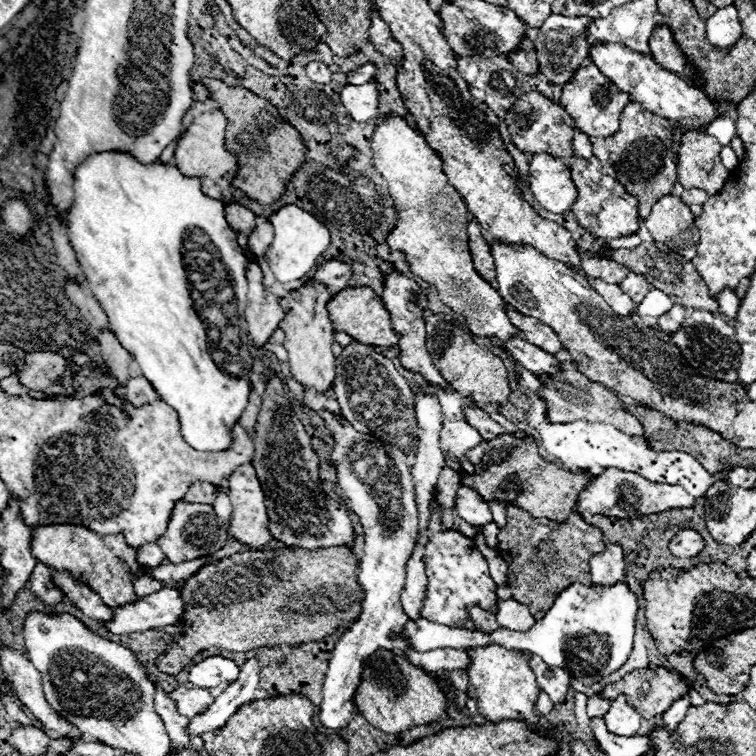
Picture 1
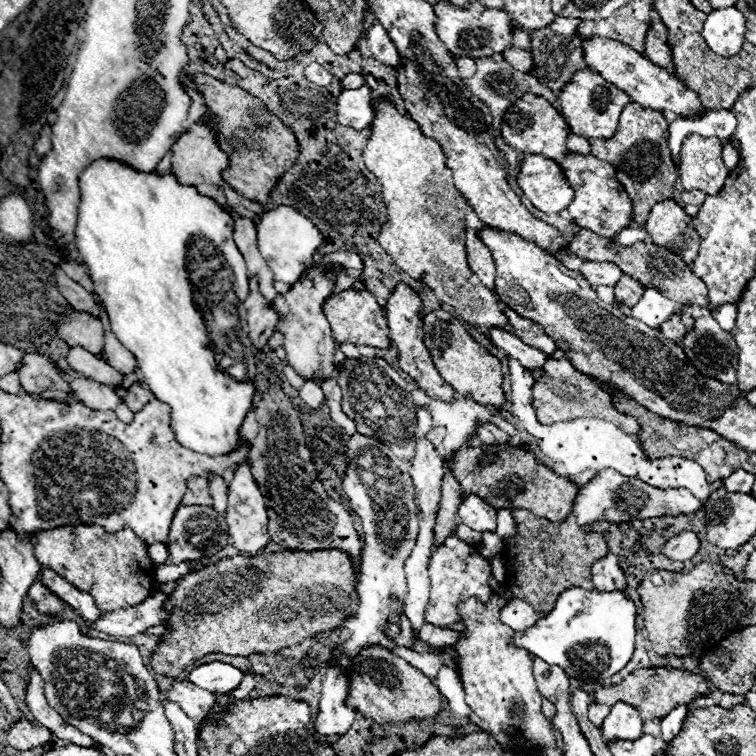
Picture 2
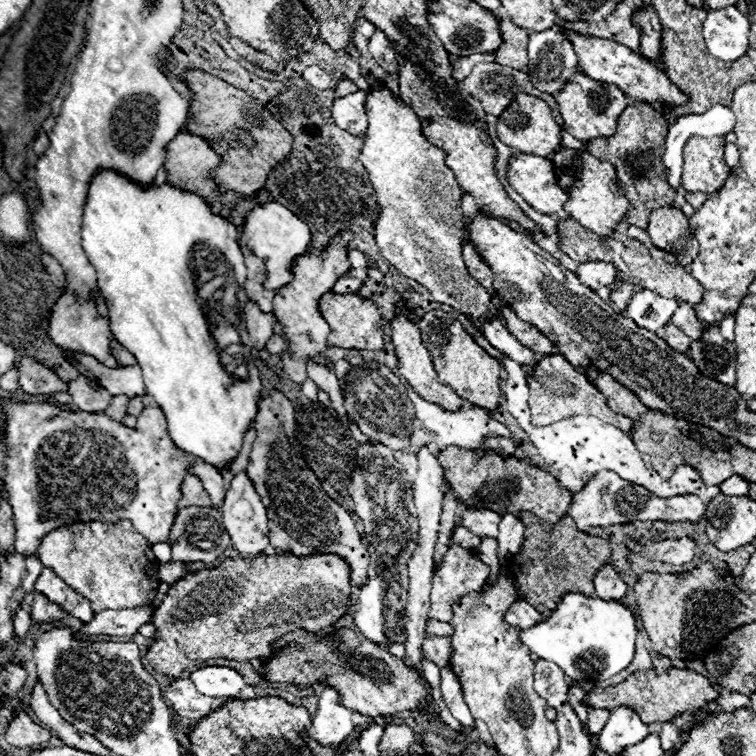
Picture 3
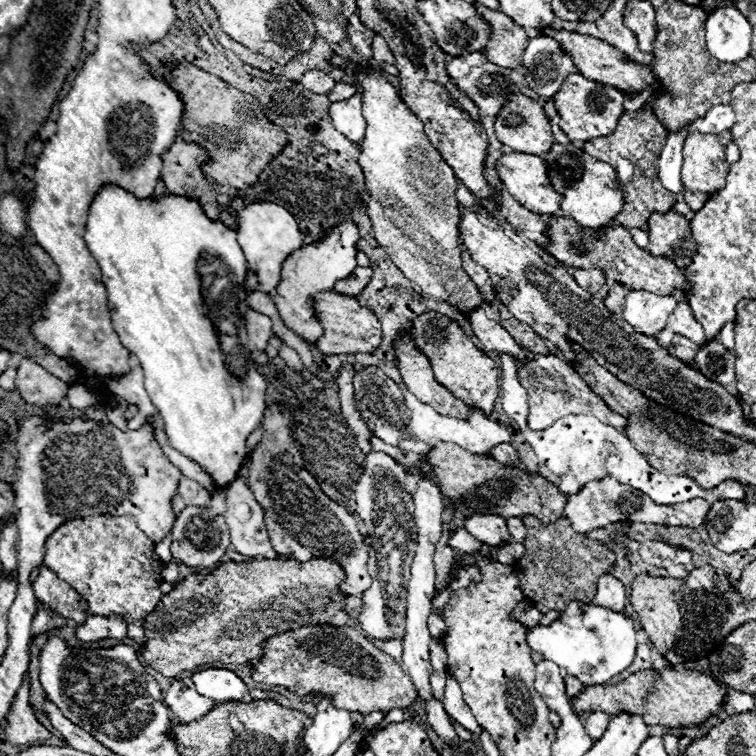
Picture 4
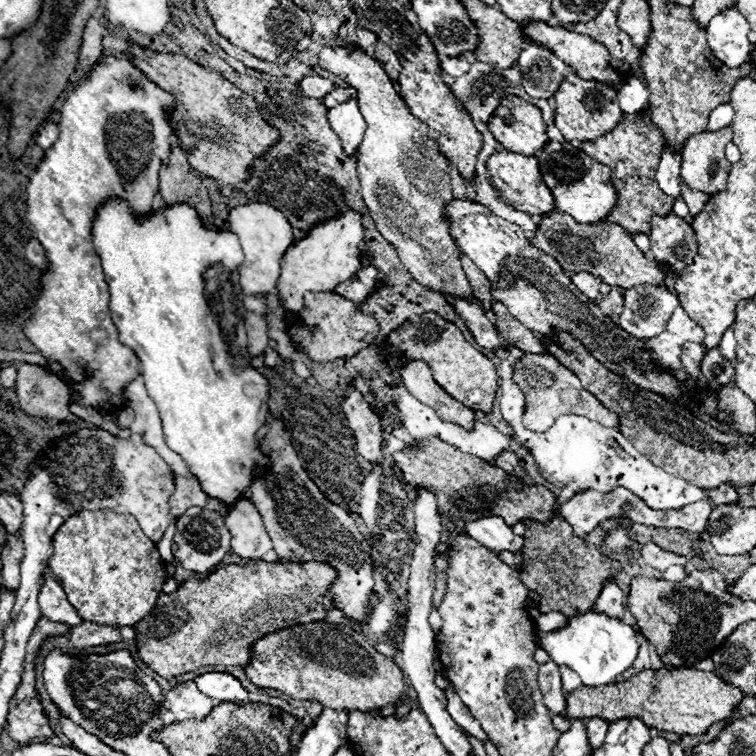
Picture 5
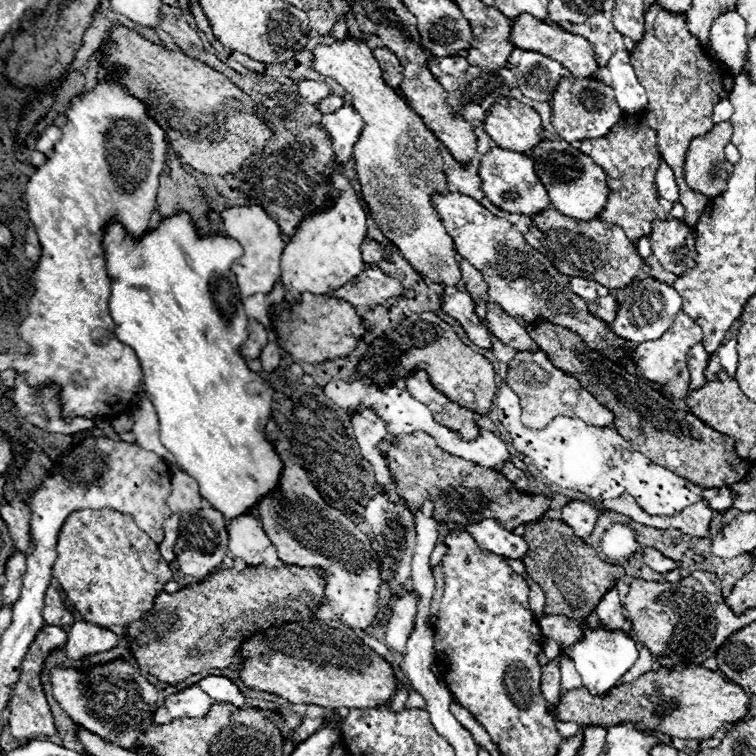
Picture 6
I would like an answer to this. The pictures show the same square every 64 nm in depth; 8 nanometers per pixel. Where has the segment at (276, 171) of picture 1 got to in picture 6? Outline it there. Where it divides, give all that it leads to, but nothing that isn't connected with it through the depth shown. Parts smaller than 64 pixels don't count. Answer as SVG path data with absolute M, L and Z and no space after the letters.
M124 26L114 28L112 40L112 48L106 48L102 58L112 58L116 66L126 66L120 82L132 96L146 98L150 116L168 130L168 142L184 164L208 176L226 178L236 174L242 162L272 138L272 130L254 114L250 96L224 74L192 60L184 52L156 46Z

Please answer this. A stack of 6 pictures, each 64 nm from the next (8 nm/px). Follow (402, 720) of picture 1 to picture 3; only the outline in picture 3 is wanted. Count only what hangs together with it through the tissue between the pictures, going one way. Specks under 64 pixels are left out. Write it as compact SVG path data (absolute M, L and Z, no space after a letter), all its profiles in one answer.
M348 628L338 630L330 640L318 640L314 634L306 634L306 632L292 632L290 636L282 636L282 640L276 644L274 654L262 668L262 674L270 682L292 682L298 688L312 686L314 682L324 678L334 688L338 688L338 692L342 694L342 706L354 712L360 712L364 716L370 716L370 718L396 716L400 712L414 712L414 710L424 712L432 704L432 690L428 682L422 680L416 670L406 668L402 658L392 656L386 648L380 648L376 644L362 640L362 636L358 636L354 630L348 630Z

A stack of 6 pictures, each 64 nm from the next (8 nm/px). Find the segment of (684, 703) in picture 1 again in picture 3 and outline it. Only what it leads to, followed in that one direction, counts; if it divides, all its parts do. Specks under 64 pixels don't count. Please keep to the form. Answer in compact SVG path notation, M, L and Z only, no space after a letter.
M676 718L662 722L662 730L660 730L660 740L662 740L662 748L666 752L674 752L674 746L680 742L680 730L676 726Z

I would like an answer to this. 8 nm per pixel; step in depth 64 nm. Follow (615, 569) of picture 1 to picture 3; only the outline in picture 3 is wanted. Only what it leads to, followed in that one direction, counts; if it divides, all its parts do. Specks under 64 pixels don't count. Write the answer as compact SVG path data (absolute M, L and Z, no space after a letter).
M610 562L598 568L594 576L594 588L596 588L598 598L616 598L620 602L624 602L624 596L628 592L626 582L618 576L618 572L612 568Z

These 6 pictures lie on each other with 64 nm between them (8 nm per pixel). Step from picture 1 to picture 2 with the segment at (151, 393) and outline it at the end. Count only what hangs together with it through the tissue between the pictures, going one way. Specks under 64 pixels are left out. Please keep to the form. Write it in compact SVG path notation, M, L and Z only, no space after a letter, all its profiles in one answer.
M144 382L132 384L132 386L128 388L128 392L126 392L126 404L128 404L128 408L130 408L132 412L142 410L142 406L148 404L152 398L154 398L154 394L148 390L148 386L146 386Z

